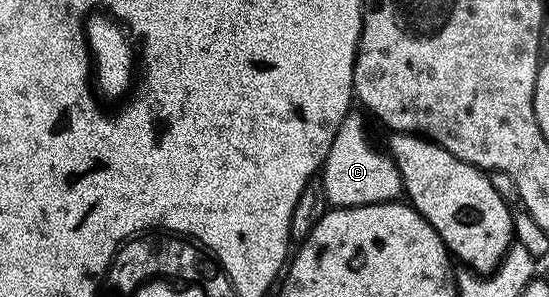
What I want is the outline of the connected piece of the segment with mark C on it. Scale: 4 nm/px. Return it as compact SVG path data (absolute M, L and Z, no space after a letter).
M350 111L337 128L329 154L323 162L319 180L325 185L325 194L330 206L378 205L384 201L395 201L402 196L401 176L392 157L384 152L376 153L365 138L364 112Z

